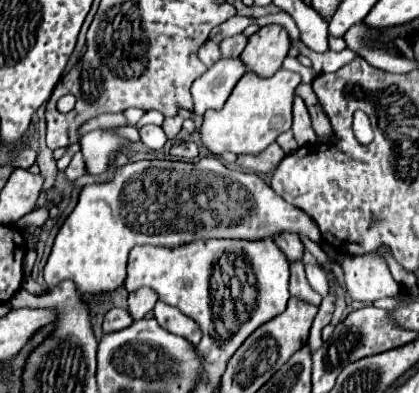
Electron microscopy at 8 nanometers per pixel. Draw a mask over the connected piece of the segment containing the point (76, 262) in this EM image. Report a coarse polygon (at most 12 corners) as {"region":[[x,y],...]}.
{"region":[[214,155],[82,189],[44,281],[106,293],[134,245],[322,235]]}

